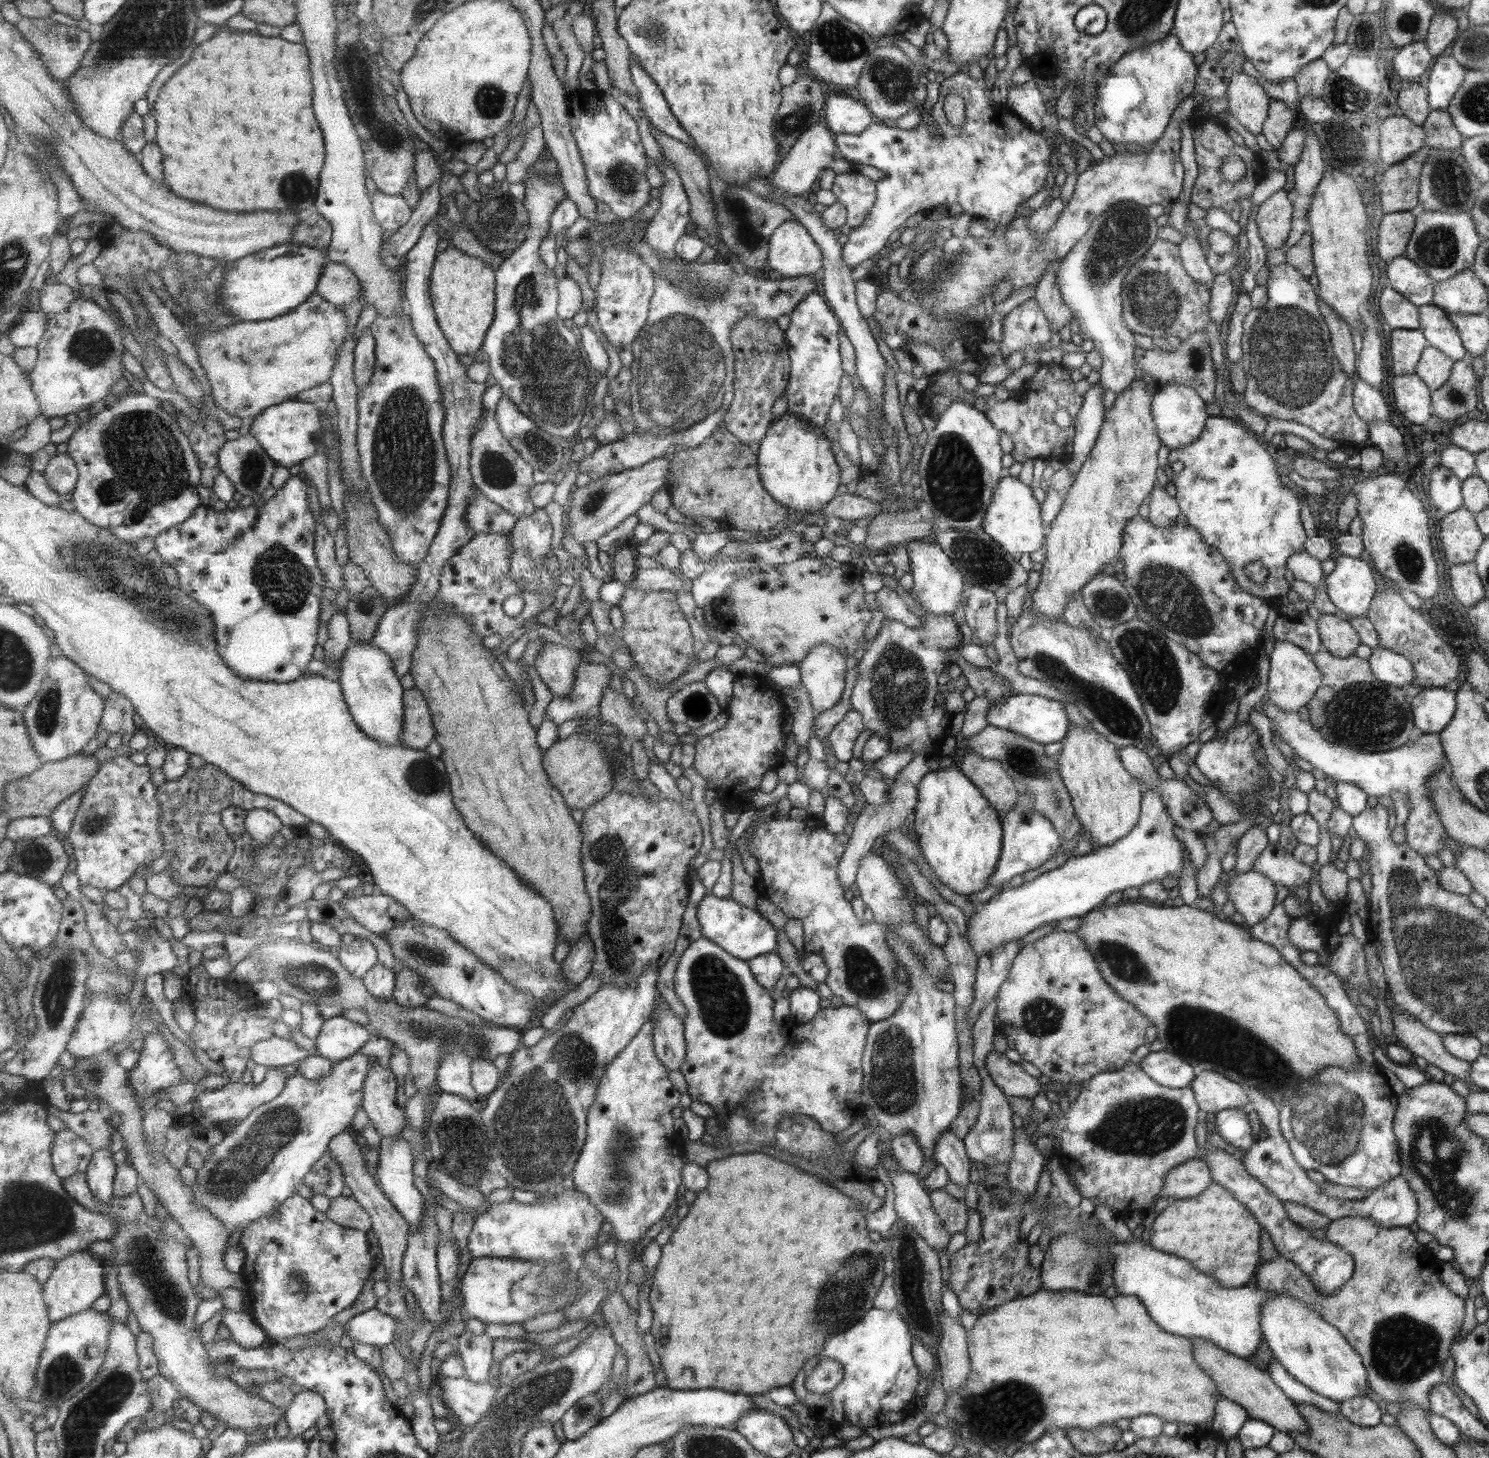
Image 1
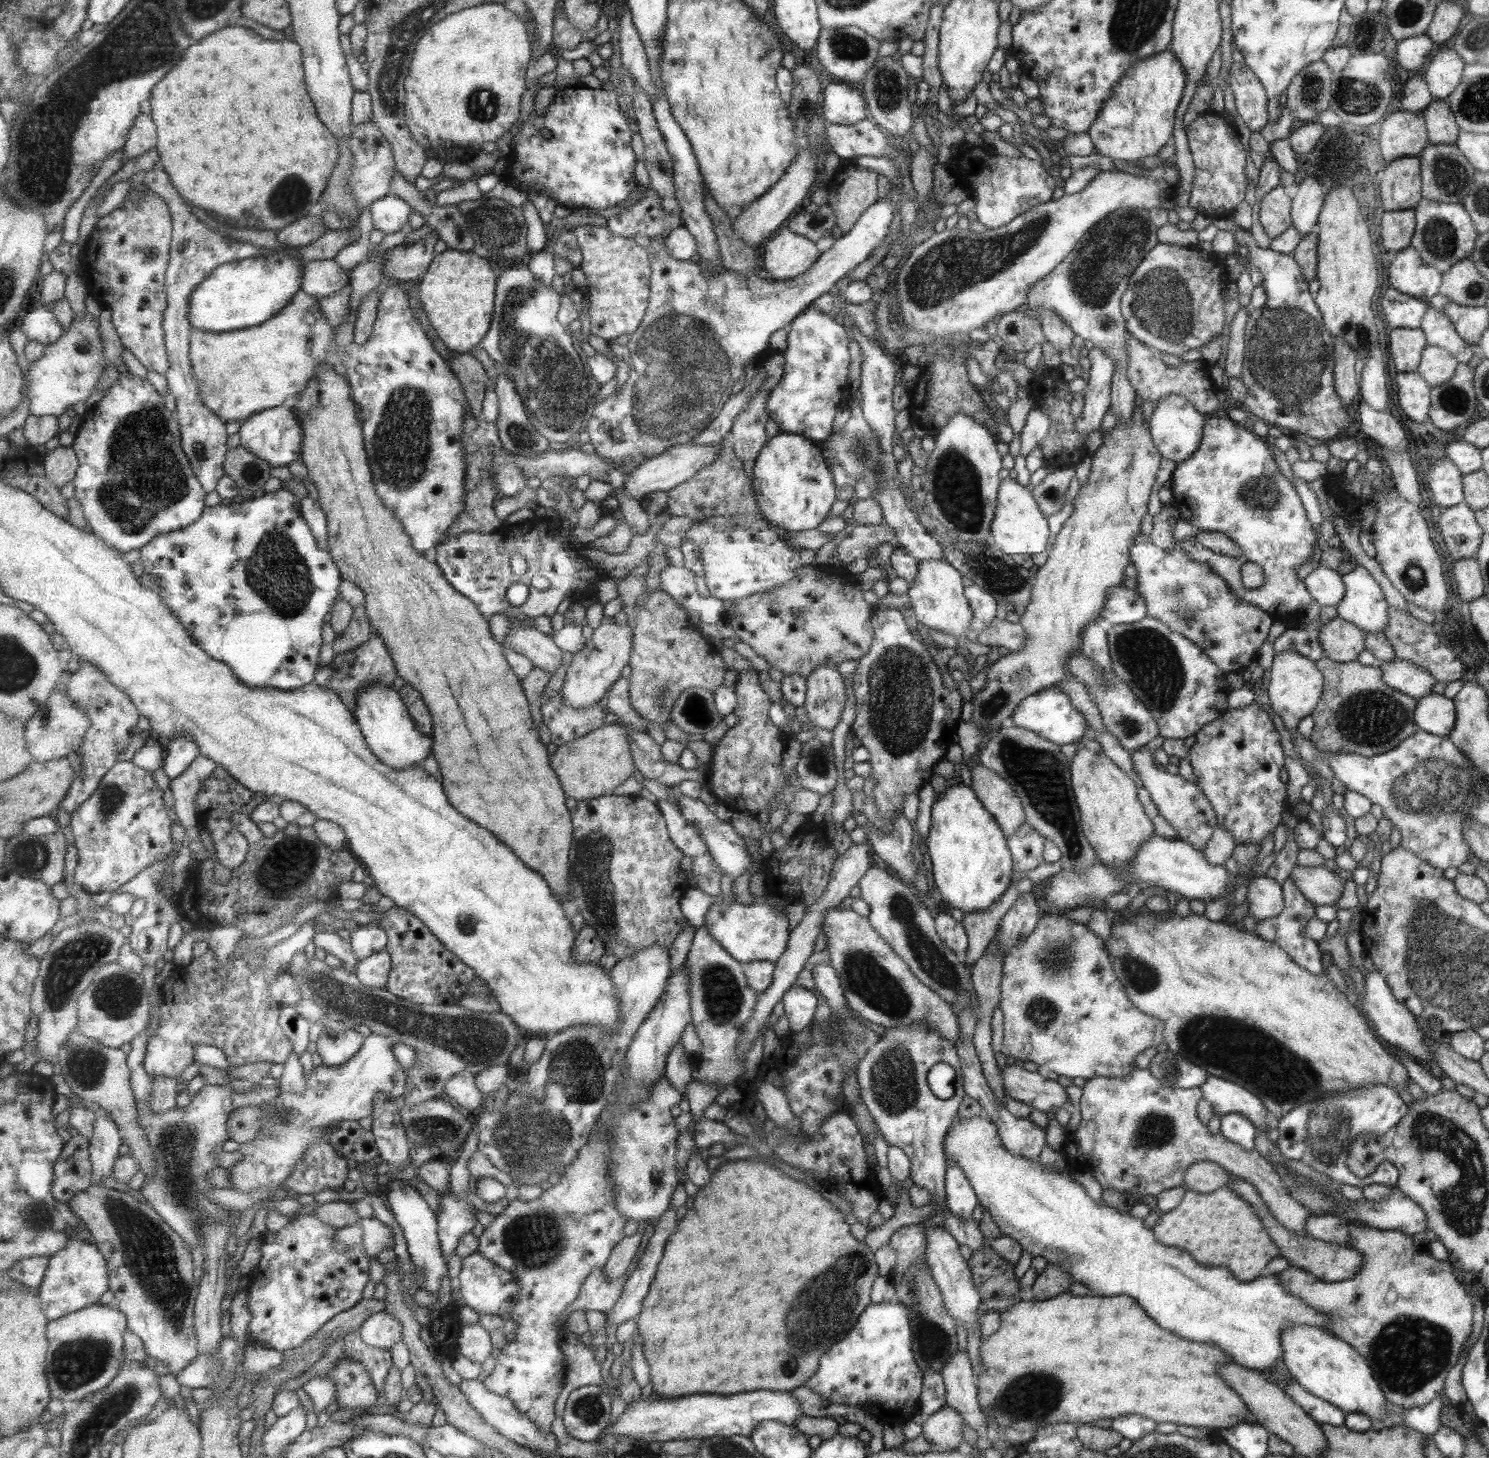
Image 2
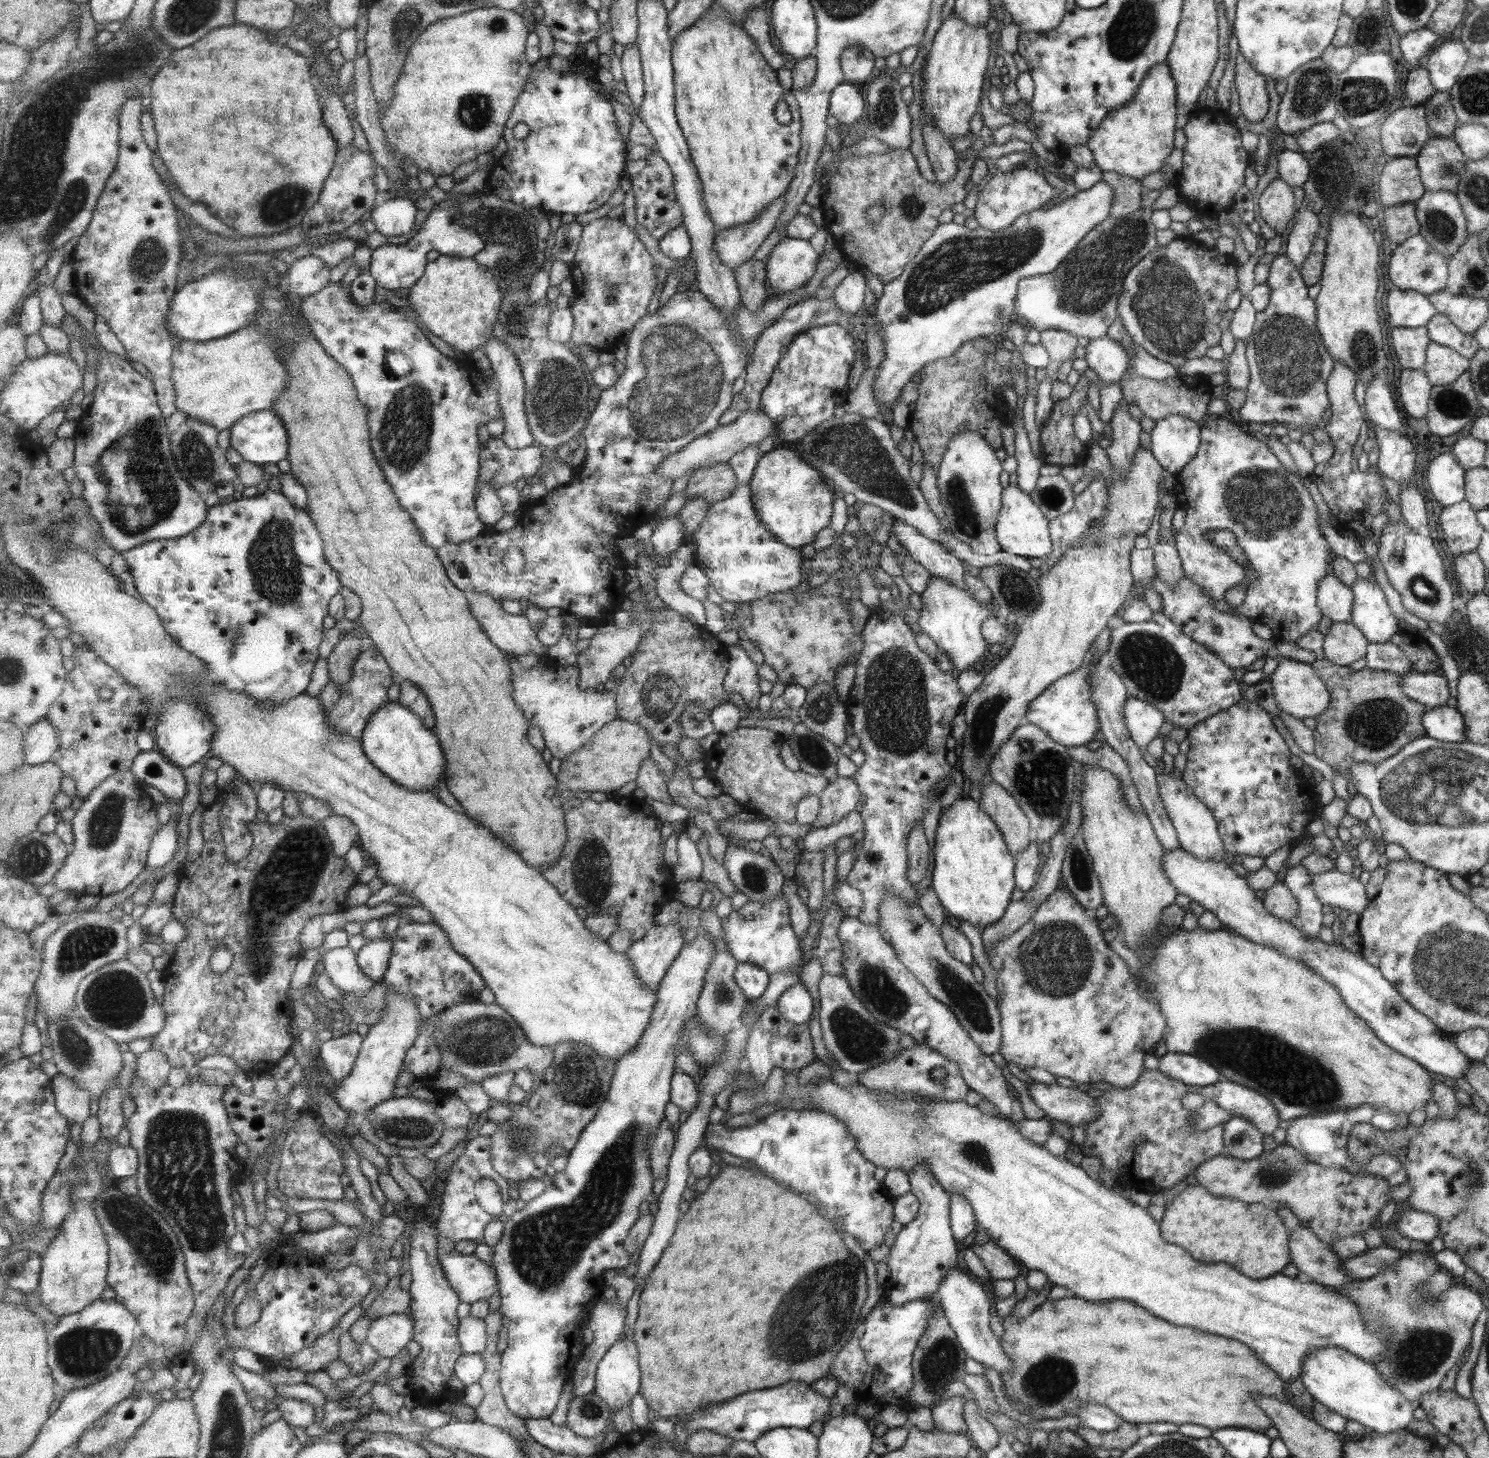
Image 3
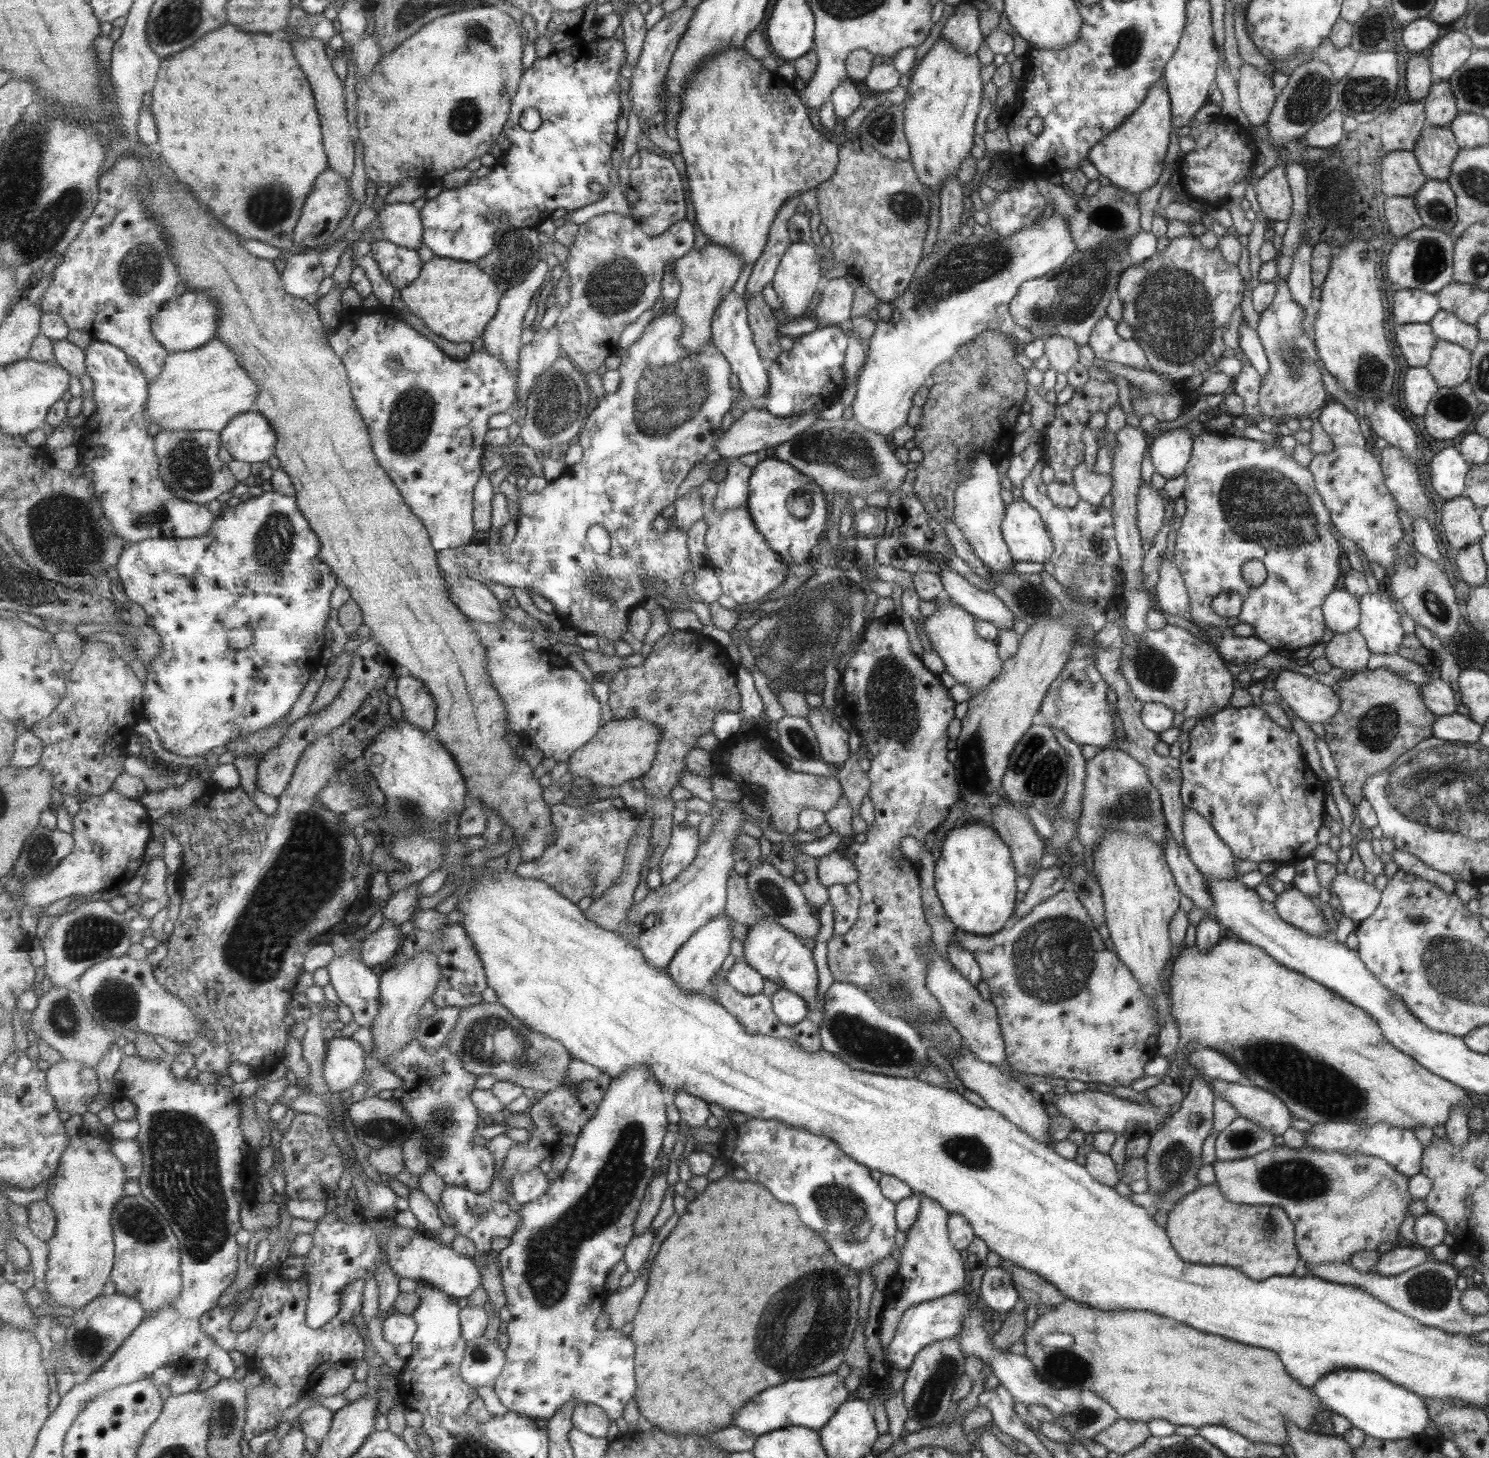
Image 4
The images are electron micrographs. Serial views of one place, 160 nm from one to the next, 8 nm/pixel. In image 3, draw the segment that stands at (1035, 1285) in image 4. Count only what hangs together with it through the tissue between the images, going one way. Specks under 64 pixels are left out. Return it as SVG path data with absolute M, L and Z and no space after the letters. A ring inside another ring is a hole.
M987 1241L983 1245L973 1243L969 1248L983 1263L992 1280L1014 1280L1018 1275L1018 1267L1014 1259L1002 1248L995 1246L995 1243L991 1241Z

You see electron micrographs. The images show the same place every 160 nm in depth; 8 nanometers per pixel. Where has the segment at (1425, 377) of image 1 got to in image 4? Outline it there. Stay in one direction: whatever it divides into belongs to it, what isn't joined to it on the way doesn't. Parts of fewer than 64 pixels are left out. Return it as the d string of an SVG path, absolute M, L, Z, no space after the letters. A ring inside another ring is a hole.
M1436 340L1430 361L1424 368L1433 376L1438 387L1453 388L1459 386L1470 376L1470 352L1453 342Z

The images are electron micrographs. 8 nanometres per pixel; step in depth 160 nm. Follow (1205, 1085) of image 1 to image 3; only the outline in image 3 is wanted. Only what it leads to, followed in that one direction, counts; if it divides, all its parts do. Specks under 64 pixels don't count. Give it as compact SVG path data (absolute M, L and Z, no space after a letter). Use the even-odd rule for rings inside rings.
M1227 1079L1214 1082L1213 1085L1194 1088L1204 1099L1218 1104L1231 1116L1252 1123L1263 1135L1271 1135L1280 1121L1273 1103L1249 1088L1237 1086Z

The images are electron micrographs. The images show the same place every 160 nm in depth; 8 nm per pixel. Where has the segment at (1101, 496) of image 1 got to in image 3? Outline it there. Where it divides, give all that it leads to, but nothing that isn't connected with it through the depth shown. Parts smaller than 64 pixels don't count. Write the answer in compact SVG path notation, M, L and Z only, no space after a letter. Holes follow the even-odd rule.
M1141 446L1135 449L1127 470L1122 475L1113 473L1112 470L1111 482L1106 490L1105 514L1098 523L1091 525L1091 528L1086 530L1086 533L1069 550L1061 554L1044 575L1039 575L1037 578L1039 604L1031 614L1019 618L1020 632L1016 634L1013 645L983 677L964 704L966 731L959 743L962 760L959 772L965 774L971 783L979 782L987 772L989 773L990 760L995 750L1010 737L1019 724L1025 721L1027 705L1055 681L1075 672L1083 664L1097 634L1106 628L1107 620L1118 612L1122 602L1129 597L1129 588L1134 581L1131 580L1132 574L1129 574L1129 552L1132 552L1133 540L1149 528L1151 516L1157 510L1155 508L1159 500L1157 490L1161 490L1157 488L1157 480L1164 478L1170 482L1171 477L1151 450Z

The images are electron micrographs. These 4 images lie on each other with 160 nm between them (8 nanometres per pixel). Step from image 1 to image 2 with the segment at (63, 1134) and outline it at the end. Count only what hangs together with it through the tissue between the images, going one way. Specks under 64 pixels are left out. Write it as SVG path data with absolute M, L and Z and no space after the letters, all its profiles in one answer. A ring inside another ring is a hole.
M72 1136L55 1161L54 1196L68 1203L74 1196L94 1184L90 1157L90 1138Z

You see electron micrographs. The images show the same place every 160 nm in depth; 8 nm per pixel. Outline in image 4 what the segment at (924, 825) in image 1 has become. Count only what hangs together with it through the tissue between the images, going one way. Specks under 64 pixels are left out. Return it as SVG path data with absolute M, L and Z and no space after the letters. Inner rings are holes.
M965 821L960 825L955 824L951 830L947 830L945 838L941 842L941 856L935 862L934 889L937 893L941 907L951 924L959 931L974 935L990 935L1007 926L1009 918L1015 910L1015 870L1011 861L1010 850L999 838L999 834L993 827L978 823L977 821Z

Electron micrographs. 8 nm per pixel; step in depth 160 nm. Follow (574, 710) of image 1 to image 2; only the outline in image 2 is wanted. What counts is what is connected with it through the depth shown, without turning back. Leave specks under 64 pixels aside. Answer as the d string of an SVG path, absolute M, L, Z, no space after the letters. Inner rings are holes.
M603 615L600 624L593 629L587 646L575 652L565 670L561 693L564 703L573 708L589 708L594 704L604 703L607 692L621 678L623 668L630 664L631 653L635 646L632 628L628 625L617 626L613 617Z

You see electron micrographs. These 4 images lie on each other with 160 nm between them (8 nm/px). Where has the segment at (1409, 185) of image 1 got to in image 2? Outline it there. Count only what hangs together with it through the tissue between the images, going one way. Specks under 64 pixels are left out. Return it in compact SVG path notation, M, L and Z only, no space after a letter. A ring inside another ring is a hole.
M1417 157L1389 162L1380 180L1379 192L1384 211L1414 209L1423 198L1420 193L1421 163Z

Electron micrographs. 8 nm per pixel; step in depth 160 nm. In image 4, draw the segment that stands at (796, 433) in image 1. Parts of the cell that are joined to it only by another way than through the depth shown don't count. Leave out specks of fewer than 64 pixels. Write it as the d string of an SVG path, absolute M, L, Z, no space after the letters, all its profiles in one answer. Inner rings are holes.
M769 456L759 461L750 474L750 497L747 502L747 510L750 511L754 519L754 525L763 535L771 550L774 550L787 566L805 563L805 560L808 560L807 554L809 554L811 546L817 544L817 540L820 540L819 534L824 532L827 506L825 506L823 492L819 490L817 485L811 477L800 473L794 467L775 456Z

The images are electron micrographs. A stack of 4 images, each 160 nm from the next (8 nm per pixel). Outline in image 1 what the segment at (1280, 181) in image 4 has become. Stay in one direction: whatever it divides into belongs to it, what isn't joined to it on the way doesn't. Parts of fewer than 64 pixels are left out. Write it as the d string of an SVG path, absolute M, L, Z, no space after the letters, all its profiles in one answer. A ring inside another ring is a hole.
M1283 189L1262 202L1254 216L1254 223L1263 246L1269 250L1283 249L1290 234L1293 206Z

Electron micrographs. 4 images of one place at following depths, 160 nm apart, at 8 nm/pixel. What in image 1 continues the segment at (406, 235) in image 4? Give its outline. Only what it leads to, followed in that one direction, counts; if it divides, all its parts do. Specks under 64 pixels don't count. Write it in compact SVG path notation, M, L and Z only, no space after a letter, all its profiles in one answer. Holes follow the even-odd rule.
M377 190L373 195L374 213L384 230L393 234L401 230L412 217L414 210L402 195L393 196Z

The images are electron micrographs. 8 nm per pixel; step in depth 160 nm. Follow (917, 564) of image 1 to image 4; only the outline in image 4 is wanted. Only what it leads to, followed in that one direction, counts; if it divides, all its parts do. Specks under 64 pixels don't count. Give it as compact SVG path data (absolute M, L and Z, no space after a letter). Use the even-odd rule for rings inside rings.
M941 595L937 610L924 618L922 627L931 645L931 650L937 653L944 664L944 671L948 672L956 683L966 684L971 698L979 688L989 684L997 677L1001 668L1001 660L997 658L995 646L991 641L983 640L976 634L976 619L963 610L949 597Z

